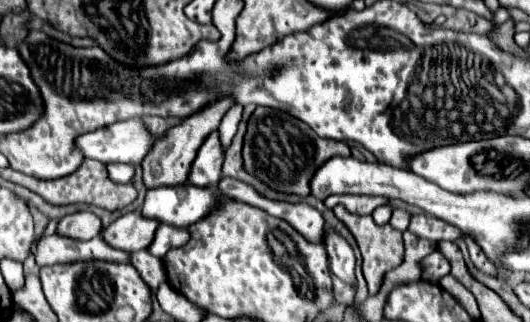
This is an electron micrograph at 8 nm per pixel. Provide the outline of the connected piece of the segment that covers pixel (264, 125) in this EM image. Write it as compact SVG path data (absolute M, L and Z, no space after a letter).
M256 106L248 120L248 130L242 148L244 170L260 178L272 190L306 198L310 194L310 180L314 172L332 156L350 156L348 144L340 140L320 138L316 132L312 132L308 124L290 116L288 112Z

